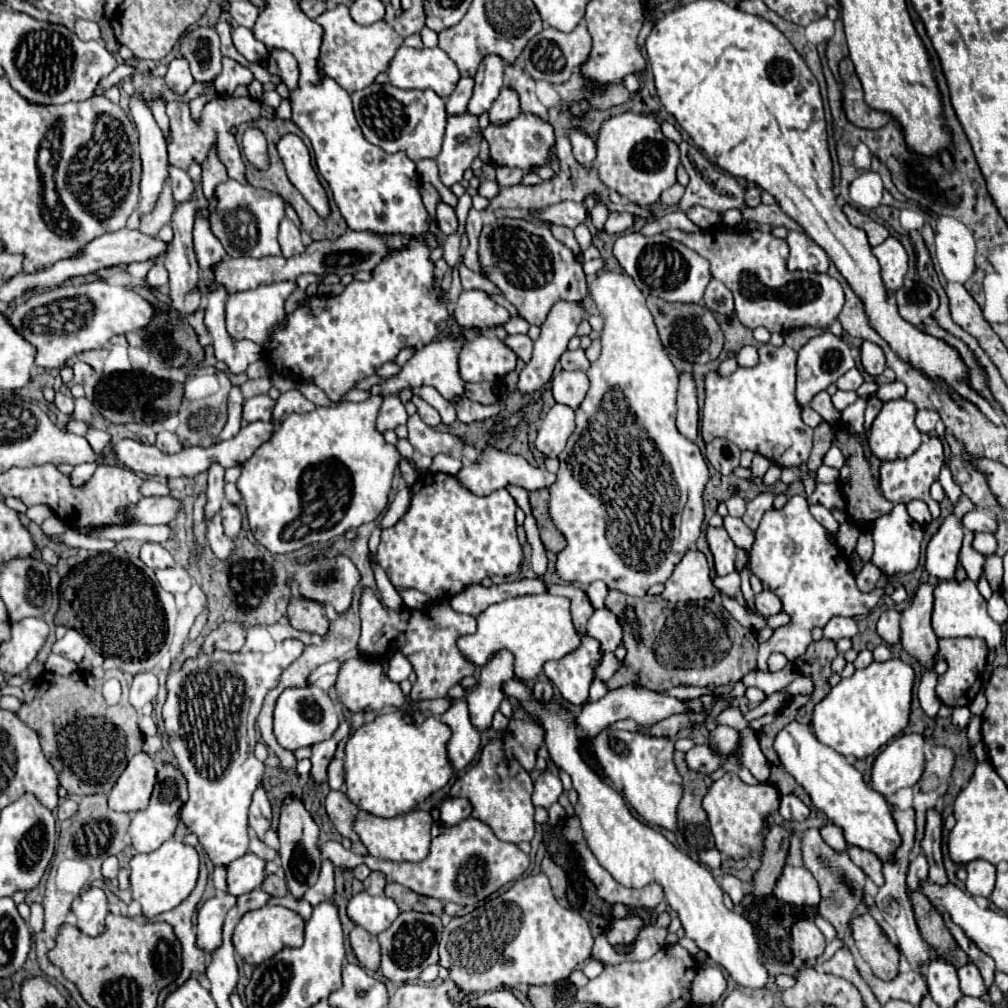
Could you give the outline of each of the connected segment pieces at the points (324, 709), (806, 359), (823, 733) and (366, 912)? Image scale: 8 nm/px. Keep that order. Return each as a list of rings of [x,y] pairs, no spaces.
[[[313,685],[287,687],[275,703],[275,737],[277,737],[279,745],[289,751],[329,739],[335,733],[335,729],[339,727],[339,721],[341,721],[341,713],[335,707],[329,693],[323,689],[317,689]]]
[[[831,331],[813,337],[809,343],[805,343],[799,349],[799,359],[797,359],[797,403],[801,407],[809,405],[809,401],[823,389],[827,389],[831,383],[835,383],[843,373],[847,373],[849,369],[855,367],[855,359],[853,353],[849,349],[849,345],[841,339],[835,337]]]
[[[887,659],[883,663],[873,661],[869,667],[857,669],[849,679],[841,679],[815,707],[815,737],[841,755],[855,755],[861,759],[875,753],[907,727],[913,681],[913,667],[901,659]]]
[[[365,891],[355,893],[347,903],[347,917],[373,935],[385,931],[399,913],[401,911],[393,899],[385,895],[369,895]]]

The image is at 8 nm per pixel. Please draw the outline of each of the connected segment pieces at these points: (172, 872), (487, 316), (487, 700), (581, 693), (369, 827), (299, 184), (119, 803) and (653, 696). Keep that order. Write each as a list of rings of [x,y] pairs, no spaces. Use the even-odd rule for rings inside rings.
[[[169,839],[153,853],[137,853],[129,865],[131,865],[133,899],[141,905],[143,915],[147,919],[153,919],[159,913],[177,907],[195,889],[197,873],[199,873],[199,855],[195,847],[185,845],[177,839]]]
[[[479,289],[459,295],[453,317],[461,327],[495,327],[509,321],[509,313]]]
[[[499,649],[493,653],[491,661],[481,667],[477,687],[467,697],[471,721],[479,731],[489,729],[493,713],[499,709],[499,703],[505,697],[503,685],[509,679],[513,679],[513,653]]]
[[[581,637],[581,647],[577,651],[559,661],[545,663],[543,671],[567,703],[583,705],[589,697],[589,685],[595,679],[595,669],[601,659],[601,645],[591,637]]]
[[[409,811],[405,815],[399,817],[391,817],[391,819],[383,819],[383,817],[375,817],[371,813],[361,813],[359,817],[353,819],[353,829],[359,835],[361,843],[367,847],[367,851],[377,857],[377,859],[391,859],[391,861],[411,861],[411,863],[419,863],[429,855],[429,845],[431,845],[431,829],[433,817],[429,811]]]
[[[294,134],[284,135],[277,143],[279,157],[285,163],[289,181],[299,189],[299,193],[309,201],[309,205],[321,215],[329,215],[329,203],[325,189],[319,183],[319,176],[311,167],[311,157],[303,141]]]
[[[137,753],[117,779],[109,793],[109,807],[113,811],[141,811],[147,809],[149,797],[157,783],[155,761],[147,753]]]
[[[625,685],[625,687],[619,687],[619,689],[613,689],[609,691],[603,699],[599,699],[597,703],[591,703],[587,701],[583,705],[583,711],[575,717],[575,723],[579,729],[583,729],[587,735],[595,737],[601,729],[613,725],[615,721],[619,719],[635,719],[637,723],[649,727],[669,715],[675,715],[675,713],[683,713],[683,711],[701,711],[701,703],[699,699],[695,701],[681,701],[681,699],[675,699],[675,697],[665,697],[665,695],[659,695],[655,691],[649,691],[645,687],[639,687],[639,685]]]

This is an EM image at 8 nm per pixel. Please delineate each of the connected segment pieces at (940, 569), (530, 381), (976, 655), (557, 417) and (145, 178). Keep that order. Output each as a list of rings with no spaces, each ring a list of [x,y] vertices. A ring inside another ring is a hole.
[[[963,495],[953,513],[941,523],[937,533],[927,543],[927,561],[925,569],[931,577],[937,579],[953,579],[957,569],[957,555],[963,541],[963,515],[975,509],[973,503]]]
[[[557,301],[557,305],[553,305],[553,309],[549,311],[549,317],[543,321],[541,325],[541,335],[535,341],[535,351],[533,351],[533,359],[525,365],[525,369],[519,375],[519,383],[517,387],[525,393],[533,393],[539,391],[545,383],[549,383],[551,373],[555,363],[559,361],[561,353],[567,349],[567,343],[571,337],[577,335],[577,327],[579,323],[585,319],[585,307],[581,301]]]
[[[955,637],[955,639],[939,639],[939,651],[935,661],[945,659],[949,669],[945,675],[939,677],[937,683],[937,697],[947,705],[947,707],[961,707],[969,705],[975,695],[981,689],[981,673],[987,665],[987,647],[981,639],[971,639],[971,637]]]
[[[553,405],[543,417],[543,425],[537,433],[535,447],[545,457],[557,457],[563,449],[571,433],[575,431],[575,413],[567,405]]]
[[[135,93],[131,97],[129,109],[139,131],[139,147],[141,147],[141,161],[143,161],[141,201],[137,207],[137,215],[141,217],[141,213],[151,213],[155,209],[165,179],[169,179],[169,161],[167,161],[163,131],[159,129],[151,111],[143,103],[143,97]]]

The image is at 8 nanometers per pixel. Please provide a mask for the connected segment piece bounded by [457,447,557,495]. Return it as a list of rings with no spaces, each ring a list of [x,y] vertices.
[[[489,447],[481,459],[475,463],[475,465],[467,465],[463,467],[459,473],[457,473],[457,479],[469,489],[473,491],[475,495],[489,495],[491,491],[495,489],[501,489],[505,487],[507,483],[513,483],[513,485],[519,485],[527,491],[535,491],[535,489],[541,489],[541,487],[549,487],[553,485],[553,481],[557,481],[557,477],[553,473],[549,473],[545,467],[533,467],[529,465],[523,457],[519,455],[511,455],[511,453],[503,453],[503,451],[497,451],[493,447]]]

